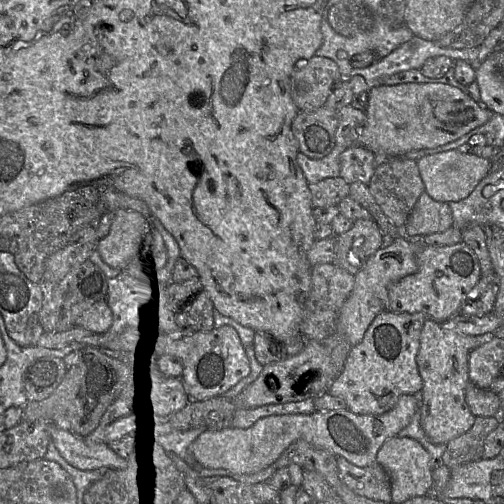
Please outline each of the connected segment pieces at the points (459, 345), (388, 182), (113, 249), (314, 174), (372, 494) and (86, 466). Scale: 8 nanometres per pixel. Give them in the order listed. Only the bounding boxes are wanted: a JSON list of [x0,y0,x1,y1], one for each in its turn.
[[416,319,489,444],[368,156,425,231],[96,210,152,270],[297,144,347,184],[336,456,392,503],[49,423,127,471]]

